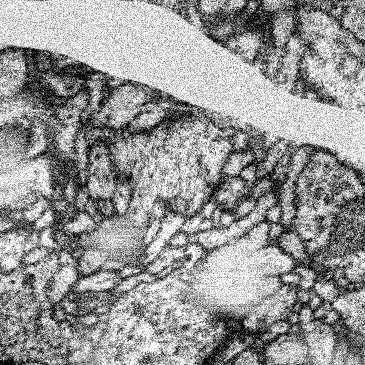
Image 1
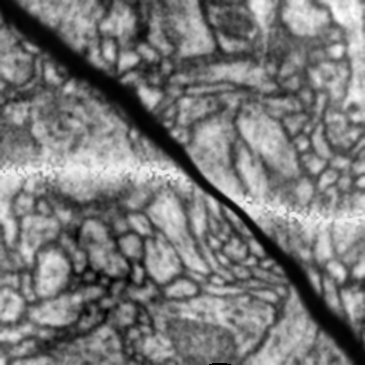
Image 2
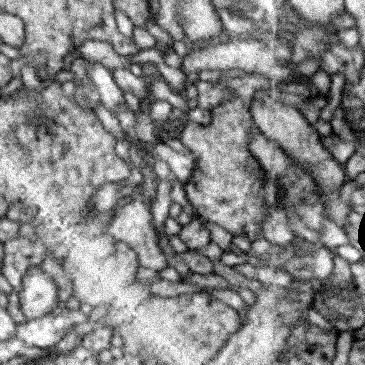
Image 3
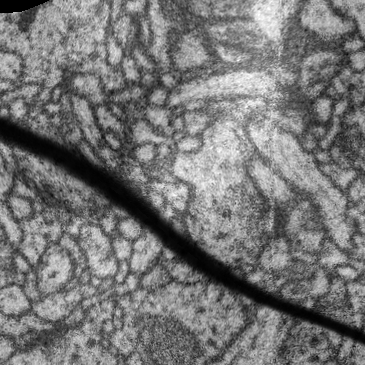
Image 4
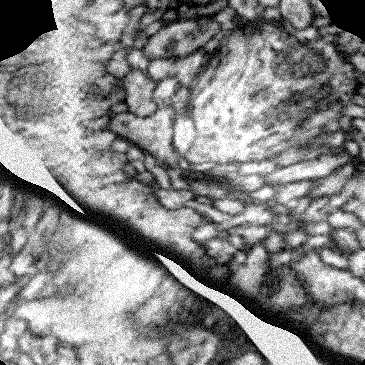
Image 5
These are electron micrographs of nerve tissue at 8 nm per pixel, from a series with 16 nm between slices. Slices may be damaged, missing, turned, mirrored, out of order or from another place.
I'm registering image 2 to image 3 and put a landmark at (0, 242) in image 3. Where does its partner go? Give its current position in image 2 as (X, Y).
(16, 217)

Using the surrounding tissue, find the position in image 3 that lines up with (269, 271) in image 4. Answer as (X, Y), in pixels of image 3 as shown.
(273, 243)

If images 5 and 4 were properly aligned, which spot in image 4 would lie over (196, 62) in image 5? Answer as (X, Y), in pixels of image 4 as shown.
(104, 220)

